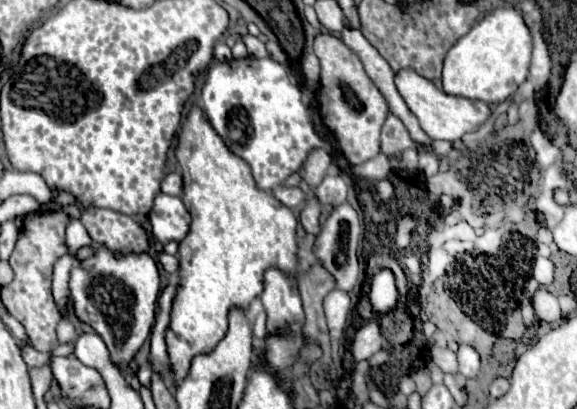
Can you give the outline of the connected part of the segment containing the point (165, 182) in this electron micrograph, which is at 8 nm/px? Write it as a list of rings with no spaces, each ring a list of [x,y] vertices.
[[[170,172],[162,178],[162,192],[170,196],[180,196],[180,186],[182,186],[182,178],[178,172]]]

